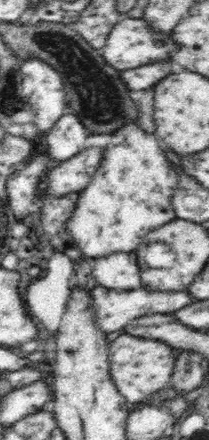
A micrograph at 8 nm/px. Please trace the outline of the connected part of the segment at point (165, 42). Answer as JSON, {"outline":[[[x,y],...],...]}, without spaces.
{"outline":[[[126,18],[122,19],[110,30],[104,47],[98,51],[107,61],[108,65],[112,65],[118,71],[126,69],[134,69],[138,65],[146,65],[152,61],[160,61],[160,59],[168,59],[168,55],[176,49],[176,43],[172,41],[170,35],[162,35],[162,33],[152,33],[150,26],[143,18]]]}

